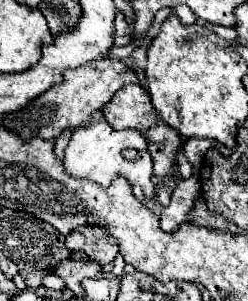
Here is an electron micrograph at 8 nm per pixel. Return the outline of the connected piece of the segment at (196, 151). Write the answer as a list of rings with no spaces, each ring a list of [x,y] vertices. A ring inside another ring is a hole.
[[[188,137],[188,139],[184,141],[184,155],[186,155],[188,161],[192,163],[194,171],[200,169],[202,159],[204,159],[206,151],[210,149],[210,145],[212,145],[210,139],[198,139],[198,137]]]

